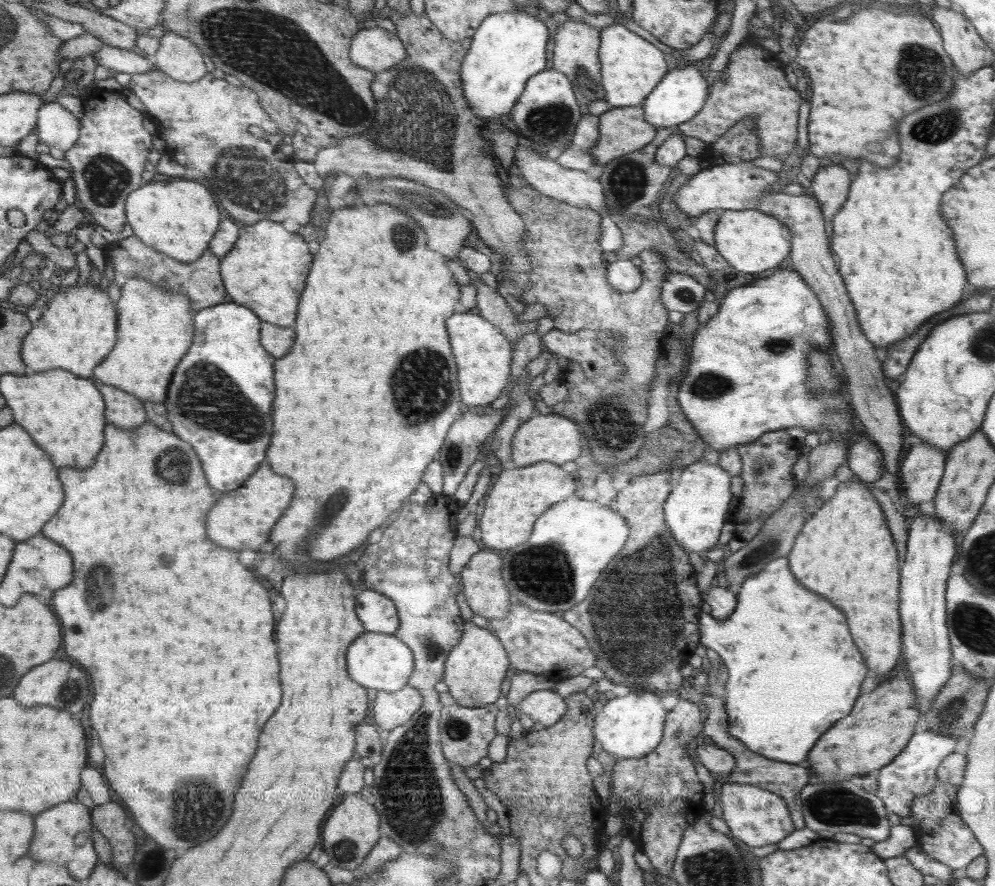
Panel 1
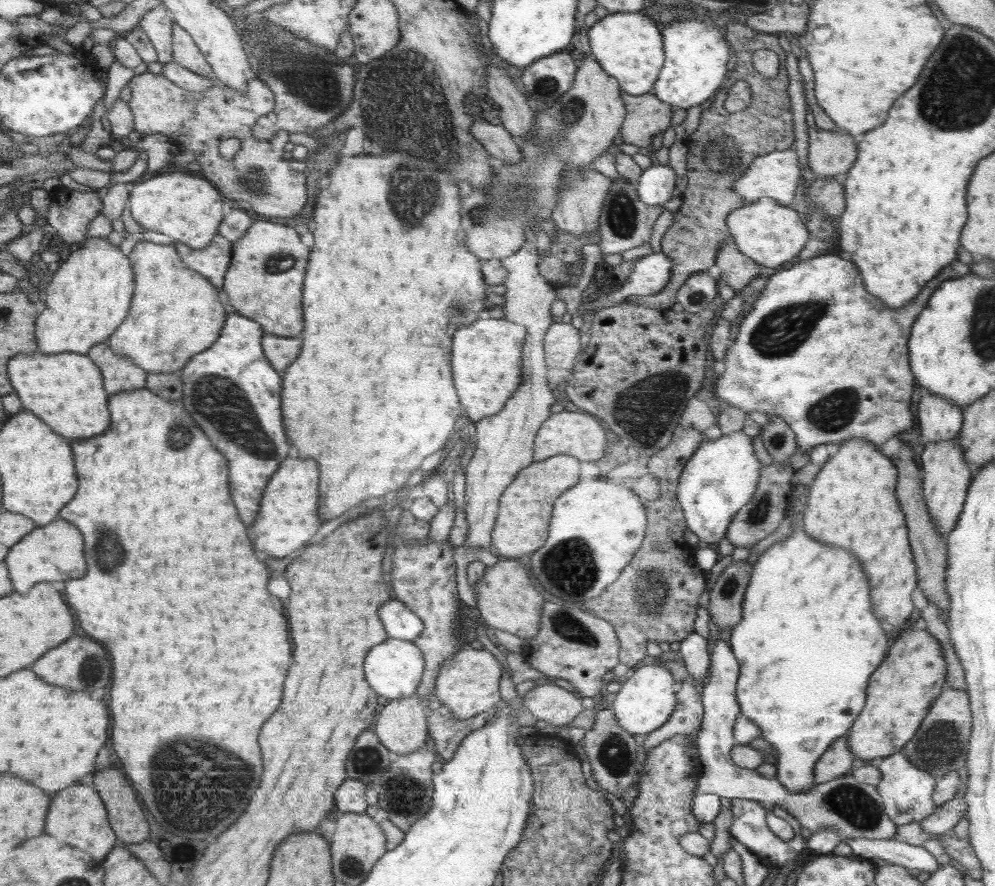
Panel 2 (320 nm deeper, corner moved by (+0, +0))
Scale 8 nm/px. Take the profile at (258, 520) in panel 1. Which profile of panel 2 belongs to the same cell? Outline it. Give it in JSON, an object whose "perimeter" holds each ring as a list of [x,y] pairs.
{"perimeter":[[[300,458],[284,459],[279,470],[271,476],[264,489],[256,524],[252,526],[256,534],[256,548],[270,554],[268,558],[284,558],[294,550],[302,548],[322,526],[319,517],[319,476],[318,464],[314,460]]]}

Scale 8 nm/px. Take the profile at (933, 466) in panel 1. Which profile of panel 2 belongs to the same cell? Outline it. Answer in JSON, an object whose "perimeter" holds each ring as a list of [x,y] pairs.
{"perimeter":[[[928,391],[920,398],[918,420],[923,439],[928,443],[954,439],[963,423],[963,407]]]}

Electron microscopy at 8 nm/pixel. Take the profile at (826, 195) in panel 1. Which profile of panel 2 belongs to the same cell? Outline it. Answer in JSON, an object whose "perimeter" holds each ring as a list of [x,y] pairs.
{"perimeter":[[[806,103],[806,123],[809,134],[808,165],[816,178],[840,177],[856,161],[858,150],[852,135],[839,129],[818,130],[813,111]]]}

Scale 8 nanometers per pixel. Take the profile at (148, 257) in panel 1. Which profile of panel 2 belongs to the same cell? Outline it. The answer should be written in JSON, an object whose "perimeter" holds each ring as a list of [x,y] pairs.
{"perimeter":[[[216,236],[211,244],[203,249],[191,249],[180,241],[173,245],[188,268],[207,277],[216,288],[223,288],[231,259],[234,258],[234,244],[224,236]]]}

